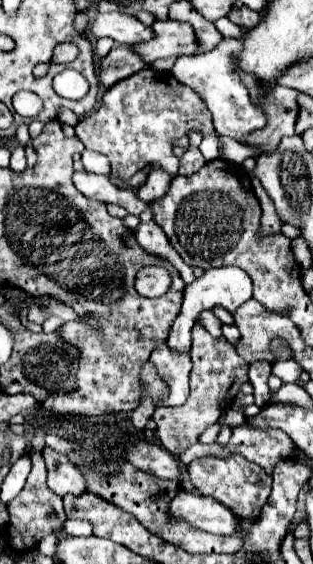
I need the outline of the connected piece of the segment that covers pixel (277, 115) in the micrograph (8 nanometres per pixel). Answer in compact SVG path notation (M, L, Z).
M237 67L237 75L241 75L241 81L249 91L253 91L253 103L265 111L267 125L263 129L253 131L251 135L245 137L243 145L249 145L257 149L255 157L267 155L277 151L281 139L285 135L295 133L295 119L297 119L297 91L277 85L277 87L261 87L253 75L245 75Z

